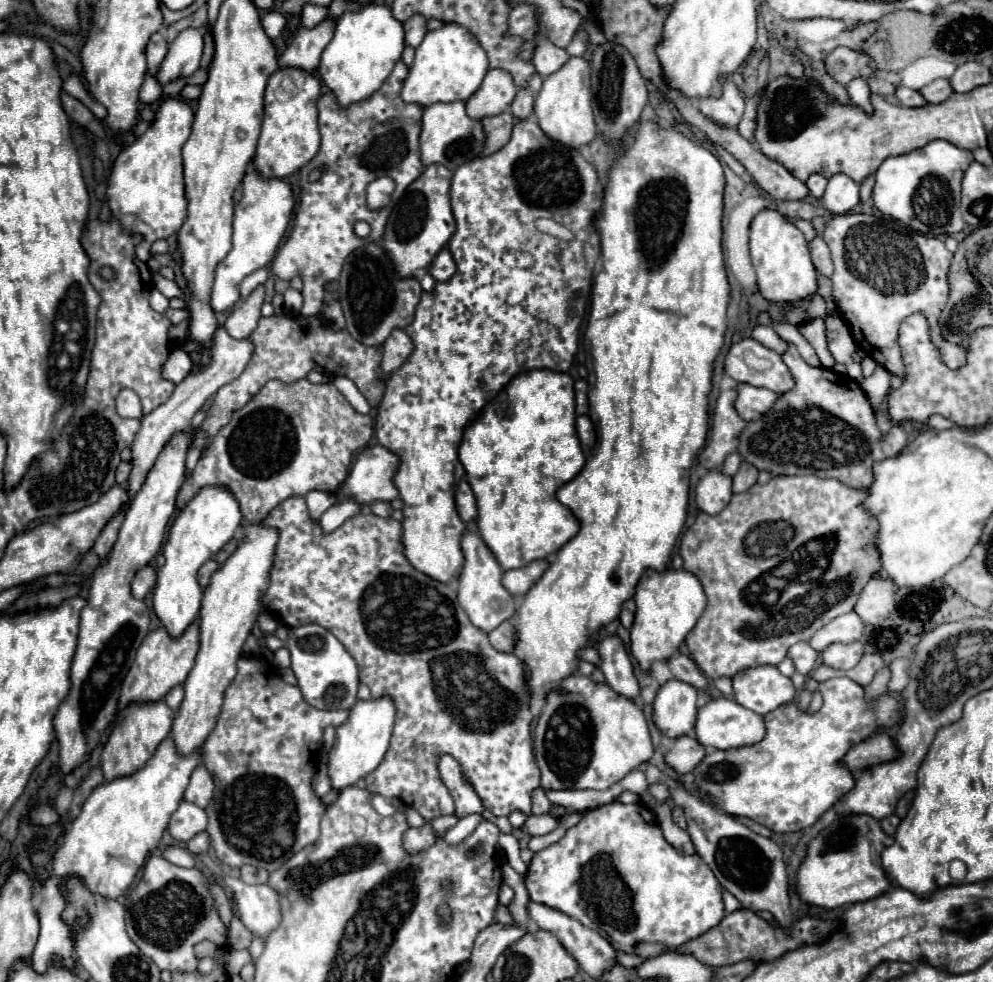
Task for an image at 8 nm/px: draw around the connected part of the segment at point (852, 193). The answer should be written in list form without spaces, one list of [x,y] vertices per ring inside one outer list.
[[[836,174],[828,180],[826,192],[820,198],[820,202],[832,214],[846,214],[860,202],[858,190],[860,190],[860,186],[852,178],[844,176],[844,174]]]

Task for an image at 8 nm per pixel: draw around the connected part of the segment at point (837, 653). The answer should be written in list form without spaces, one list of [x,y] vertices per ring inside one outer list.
[[[860,642],[852,644],[832,644],[824,652],[820,652],[822,664],[830,668],[840,668],[840,670],[850,670],[854,668],[864,654],[864,648]]]

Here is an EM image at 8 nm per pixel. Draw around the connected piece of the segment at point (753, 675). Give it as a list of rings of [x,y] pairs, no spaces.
[[[758,666],[734,678],[734,700],[756,714],[768,714],[794,700],[796,688],[776,666]]]

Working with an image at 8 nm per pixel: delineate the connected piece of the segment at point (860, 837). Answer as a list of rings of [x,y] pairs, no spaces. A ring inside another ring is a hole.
[[[846,814],[818,832],[806,846],[806,856],[796,870],[796,892],[808,906],[834,910],[844,904],[866,902],[886,892],[892,882],[886,878],[880,854],[894,840],[884,834],[880,822],[868,814]]]

